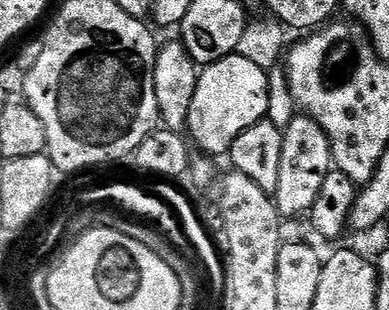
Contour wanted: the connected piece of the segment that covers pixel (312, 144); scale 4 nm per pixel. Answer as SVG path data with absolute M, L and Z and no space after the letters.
M297 114L290 126L283 129L282 167L278 173L278 190L274 194L276 208L281 217L300 216L311 213L314 198L318 198L318 190L322 190L322 182L326 182L326 174L334 170L332 147L323 130L310 117Z

